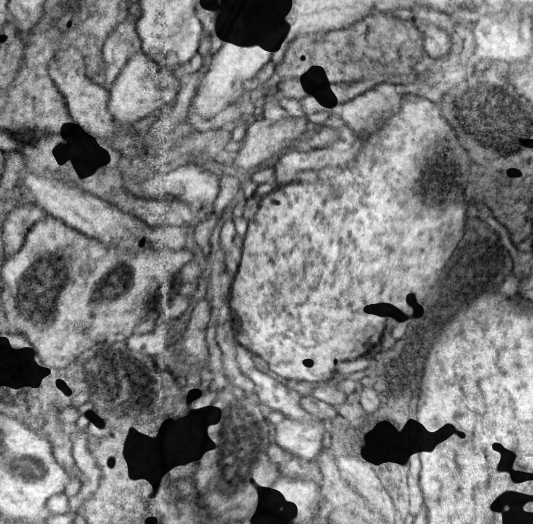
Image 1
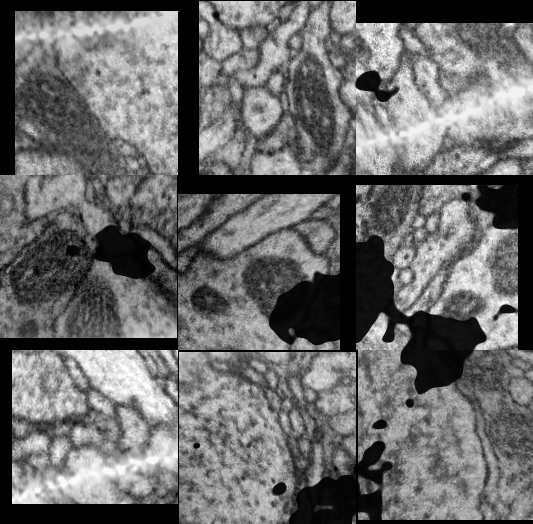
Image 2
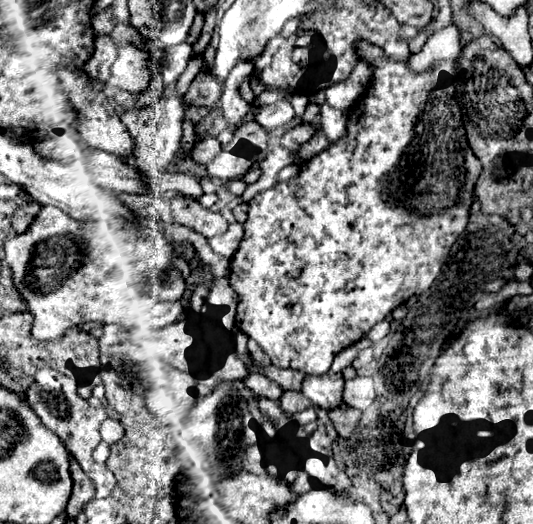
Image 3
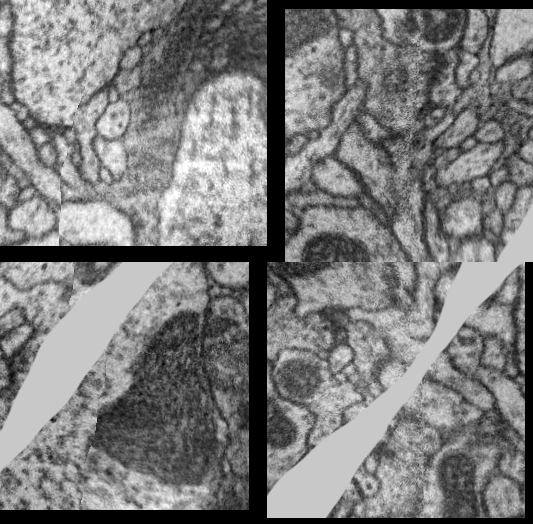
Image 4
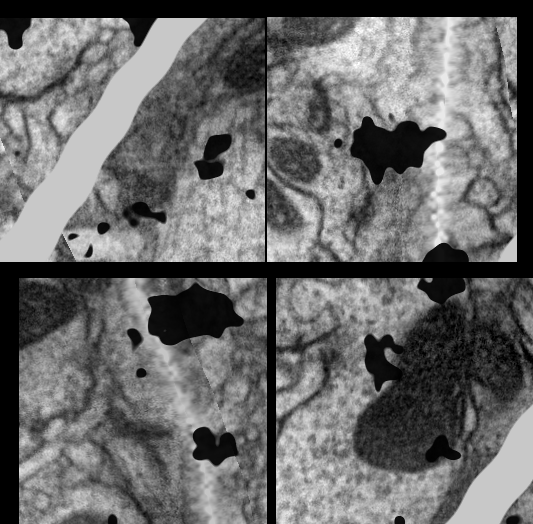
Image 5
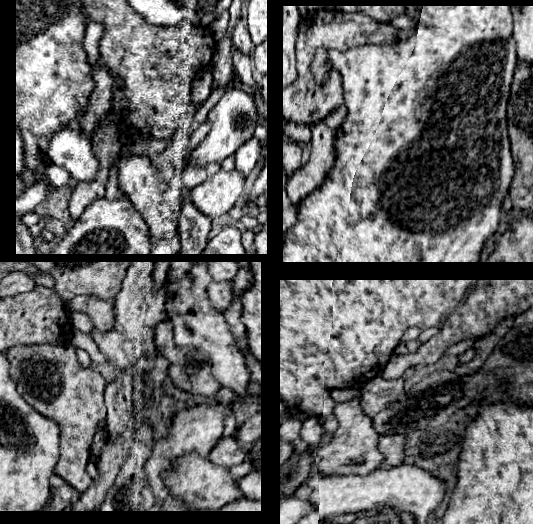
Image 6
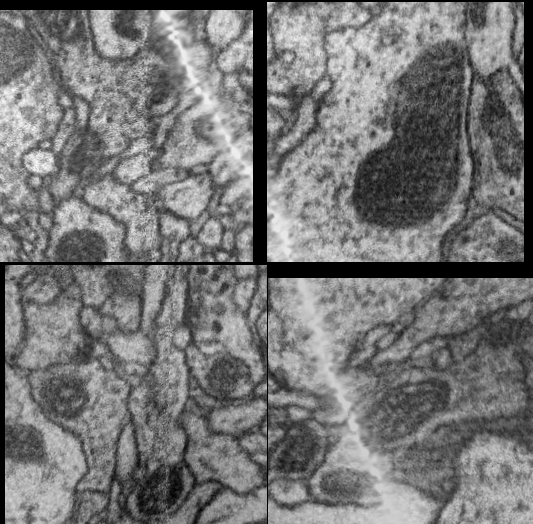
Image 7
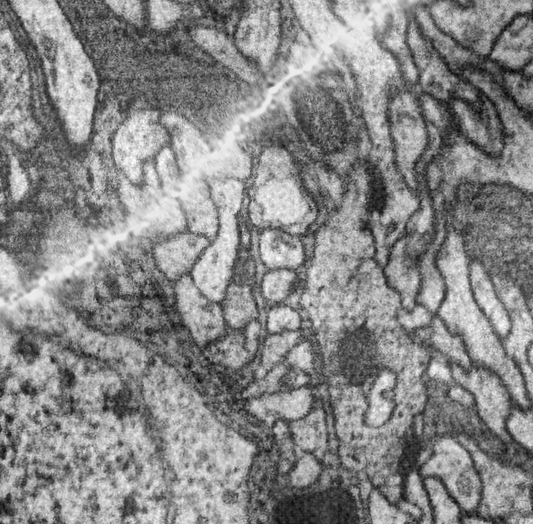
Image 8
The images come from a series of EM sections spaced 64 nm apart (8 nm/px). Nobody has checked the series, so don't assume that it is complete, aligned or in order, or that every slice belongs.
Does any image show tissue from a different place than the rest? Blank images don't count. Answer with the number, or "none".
8

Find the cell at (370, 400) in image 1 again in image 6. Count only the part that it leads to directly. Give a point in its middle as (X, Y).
(377, 392)

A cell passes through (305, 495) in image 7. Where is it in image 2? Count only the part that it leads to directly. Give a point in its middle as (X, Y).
(261, 111)

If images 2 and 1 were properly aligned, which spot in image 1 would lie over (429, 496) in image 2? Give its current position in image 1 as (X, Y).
(465, 506)

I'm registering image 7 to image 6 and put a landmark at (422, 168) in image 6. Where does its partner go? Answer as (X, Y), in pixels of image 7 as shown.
(392, 168)

